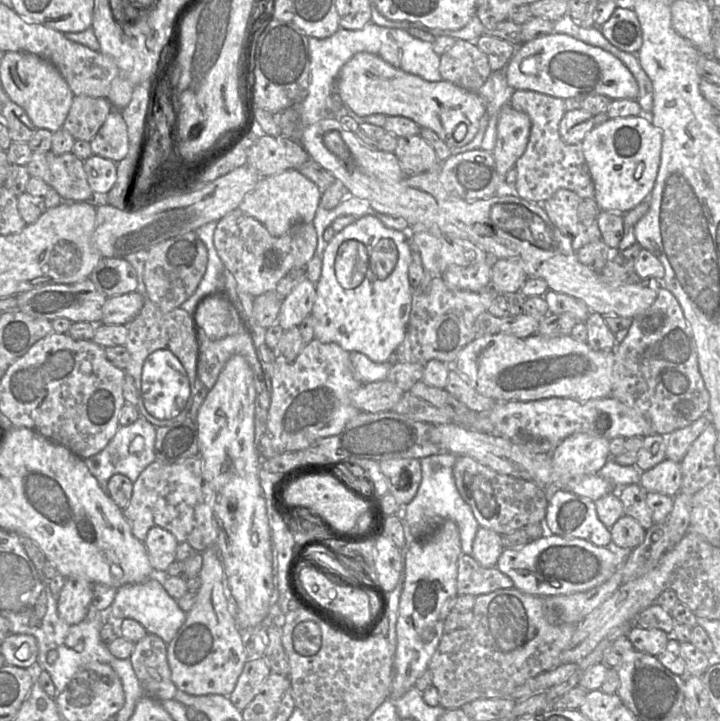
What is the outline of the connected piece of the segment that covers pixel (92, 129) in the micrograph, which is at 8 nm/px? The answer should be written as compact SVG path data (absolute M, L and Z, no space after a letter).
M74 95L62 128L75 140L90 142L113 110L107 98Z

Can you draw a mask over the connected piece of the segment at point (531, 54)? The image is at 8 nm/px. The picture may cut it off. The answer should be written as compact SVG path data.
M552 33L524 42L505 66L508 85L513 90L529 90L563 100L604 95L612 100L636 100L639 87L624 63L611 53L566 34Z

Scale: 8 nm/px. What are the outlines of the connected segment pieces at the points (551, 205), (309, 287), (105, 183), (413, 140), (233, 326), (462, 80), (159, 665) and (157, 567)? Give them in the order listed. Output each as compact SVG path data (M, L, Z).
M559 189L542 203L552 223L571 240L576 252L583 246L602 239L598 219L584 218L581 222L578 218L578 207L583 200L571 190Z
M305 277L284 298L277 318L277 324L284 331L298 327L311 314L316 298L315 285Z
M97 155L84 160L84 171L91 190L98 198L110 191L117 177L116 163Z
M420 135L399 137L394 154L402 168L411 174L427 172L442 163L434 148Z
M219 298L207 299L199 307L194 322L211 340L235 335L240 327L246 331L241 317Z
M456 40L455 44L440 56L440 74L444 81L451 82L465 90L478 92L491 76L488 58L475 42Z
M147 634L138 641L130 661L147 695L157 700L174 699L178 688L171 679L167 644L160 637Z
M154 526L148 531L144 545L150 564L157 575L167 576L166 570L171 563L176 561L178 544L176 538L163 528Z

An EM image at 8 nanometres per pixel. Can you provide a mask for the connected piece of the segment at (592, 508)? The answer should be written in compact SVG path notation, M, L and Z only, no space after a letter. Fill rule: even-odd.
M564 489L551 492L544 525L549 534L612 547L610 529L598 518L595 502Z

